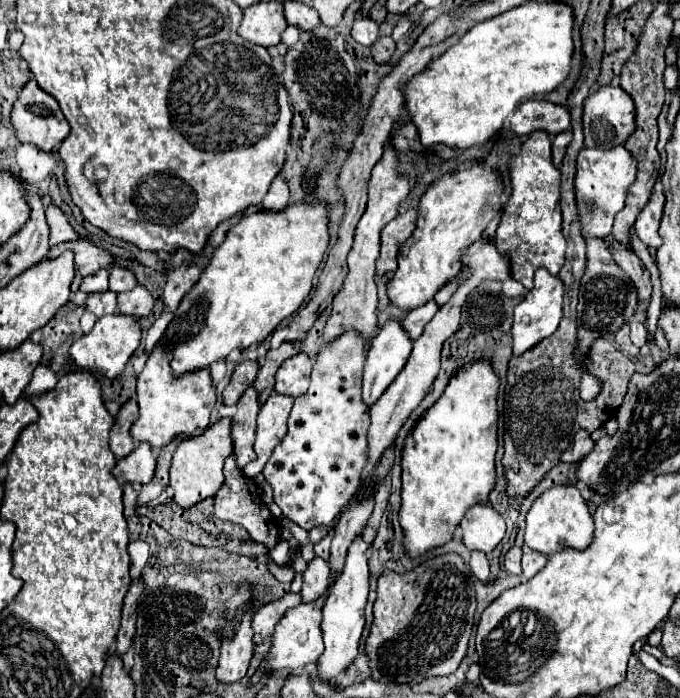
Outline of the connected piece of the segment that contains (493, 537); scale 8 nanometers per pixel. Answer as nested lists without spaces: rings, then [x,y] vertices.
[[[487,363],[461,367],[459,375],[447,385],[443,399],[427,409],[409,433],[401,461],[403,491],[399,509],[407,555],[419,557],[445,545],[451,541],[459,523],[465,535],[463,543],[469,551],[491,553],[505,537],[503,517],[493,507],[479,505],[489,501],[489,493],[495,485],[497,389],[499,377]]]

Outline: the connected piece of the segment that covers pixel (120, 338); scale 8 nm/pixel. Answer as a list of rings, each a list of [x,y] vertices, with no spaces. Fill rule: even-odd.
[[[113,313],[113,315],[101,317],[95,323],[95,327],[91,329],[91,333],[81,335],[71,345],[71,357],[73,357],[77,367],[87,369],[87,371],[97,373],[97,375],[105,375],[109,379],[115,379],[125,369],[125,365],[127,365],[129,357],[133,355],[133,351],[139,347],[139,339],[141,339],[139,321],[133,319],[131,315]]]

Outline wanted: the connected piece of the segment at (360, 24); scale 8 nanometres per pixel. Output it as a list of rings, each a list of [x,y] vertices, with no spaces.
[[[357,17],[353,23],[353,29],[351,29],[351,35],[357,43],[371,47],[375,43],[375,39],[379,37],[379,25],[369,17]]]

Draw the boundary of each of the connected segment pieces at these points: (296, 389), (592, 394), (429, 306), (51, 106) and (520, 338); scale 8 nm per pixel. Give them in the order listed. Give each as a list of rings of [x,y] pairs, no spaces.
[[[301,351],[295,357],[289,357],[275,375],[275,393],[299,397],[309,389],[311,359]]]
[[[583,373],[583,379],[581,379],[581,397],[585,401],[593,401],[597,395],[599,395],[599,389],[601,389],[601,383],[599,383],[599,377],[591,375],[591,373]]]
[[[431,299],[429,303],[417,307],[415,311],[409,311],[409,315],[403,319],[403,327],[407,329],[407,333],[411,335],[411,339],[417,339],[423,329],[425,329],[425,323],[439,311],[439,305]]]
[[[29,79],[25,83],[25,87],[21,89],[17,101],[13,103],[11,109],[11,123],[17,131],[17,139],[21,143],[31,143],[43,151],[57,151],[59,143],[69,135],[69,123],[63,117],[59,103],[55,101],[55,97],[51,97],[49,93],[45,93],[35,79]]]
[[[547,269],[535,271],[535,285],[533,289],[523,297],[521,303],[515,305],[515,315],[513,315],[513,327],[511,327],[511,337],[513,337],[513,355],[521,355],[541,343],[545,337],[553,335],[555,329],[559,327],[561,315],[563,315],[563,283],[559,277],[549,275]]]

